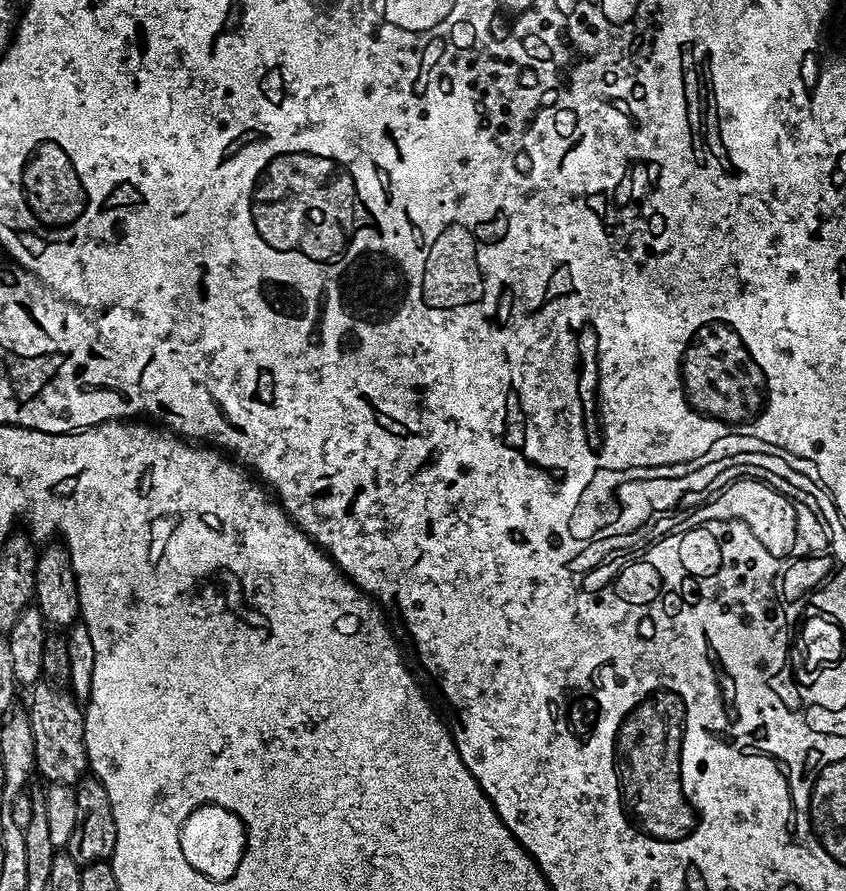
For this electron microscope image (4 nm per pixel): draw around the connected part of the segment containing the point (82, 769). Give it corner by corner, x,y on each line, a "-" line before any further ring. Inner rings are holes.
39,682
30,688
32,705
26,708
28,721
34,730
36,772
53,784
75,785
89,771
84,745
84,708
71,691
49,682

